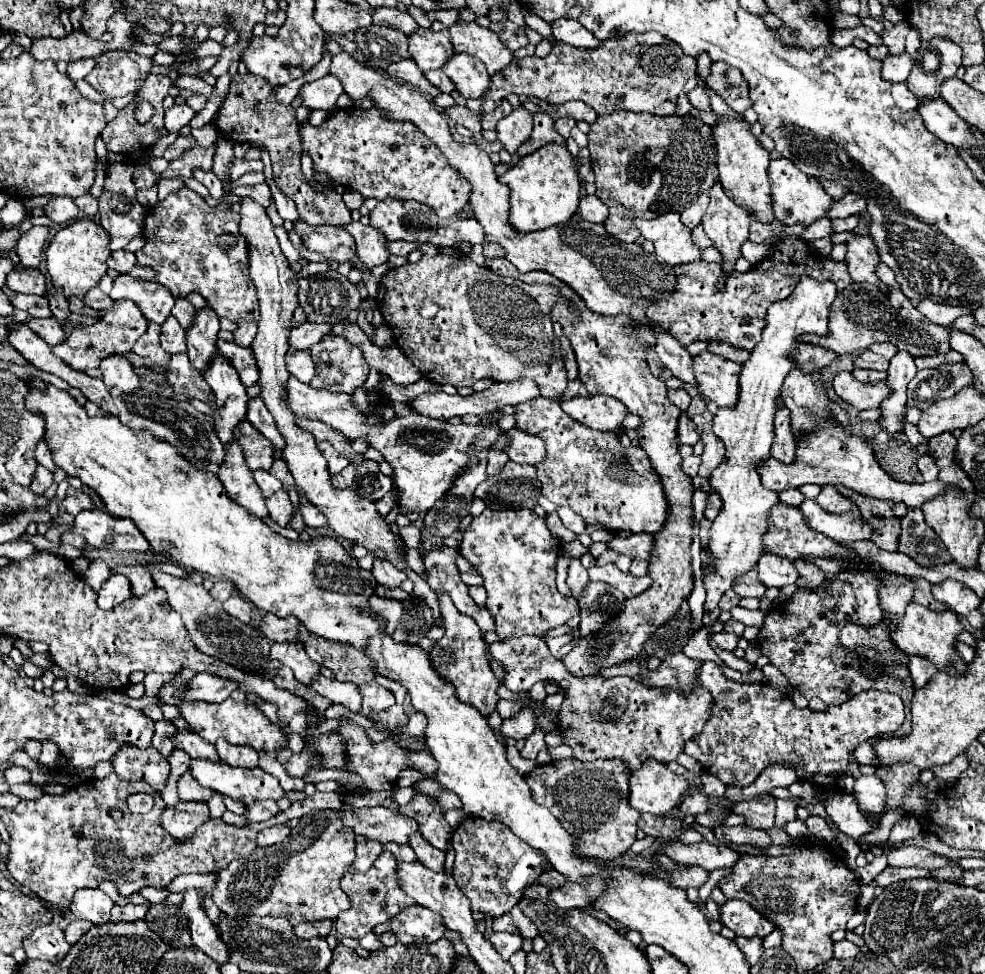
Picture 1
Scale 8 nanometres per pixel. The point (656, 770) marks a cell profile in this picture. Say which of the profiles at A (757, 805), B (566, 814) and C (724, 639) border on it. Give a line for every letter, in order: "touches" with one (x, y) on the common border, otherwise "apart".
A: apart
B: touches (629, 795)
C: apart

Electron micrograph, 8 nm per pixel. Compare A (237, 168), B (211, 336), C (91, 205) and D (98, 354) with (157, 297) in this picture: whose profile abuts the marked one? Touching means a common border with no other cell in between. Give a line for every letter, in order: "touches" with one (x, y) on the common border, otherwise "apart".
A: apart
B: apart
C: apart
D: touches (136, 305)

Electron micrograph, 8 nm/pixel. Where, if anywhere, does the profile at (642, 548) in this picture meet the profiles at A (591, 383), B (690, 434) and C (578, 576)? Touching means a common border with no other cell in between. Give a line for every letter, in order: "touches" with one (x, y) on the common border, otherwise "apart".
A: touches (652, 547)
B: apart
C: apart

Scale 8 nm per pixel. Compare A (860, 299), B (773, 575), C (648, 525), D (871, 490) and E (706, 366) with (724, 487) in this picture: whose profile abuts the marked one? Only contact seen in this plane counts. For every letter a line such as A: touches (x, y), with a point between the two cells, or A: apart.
A: touches (827, 323)
B: touches (759, 557)
C: apart
D: touches (759, 477)
E: touches (738, 390)

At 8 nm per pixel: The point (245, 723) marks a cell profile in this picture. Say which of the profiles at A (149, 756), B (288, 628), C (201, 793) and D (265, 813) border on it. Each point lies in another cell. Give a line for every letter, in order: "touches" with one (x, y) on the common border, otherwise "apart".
A: apart
B: apart
C: apart
D: apart

